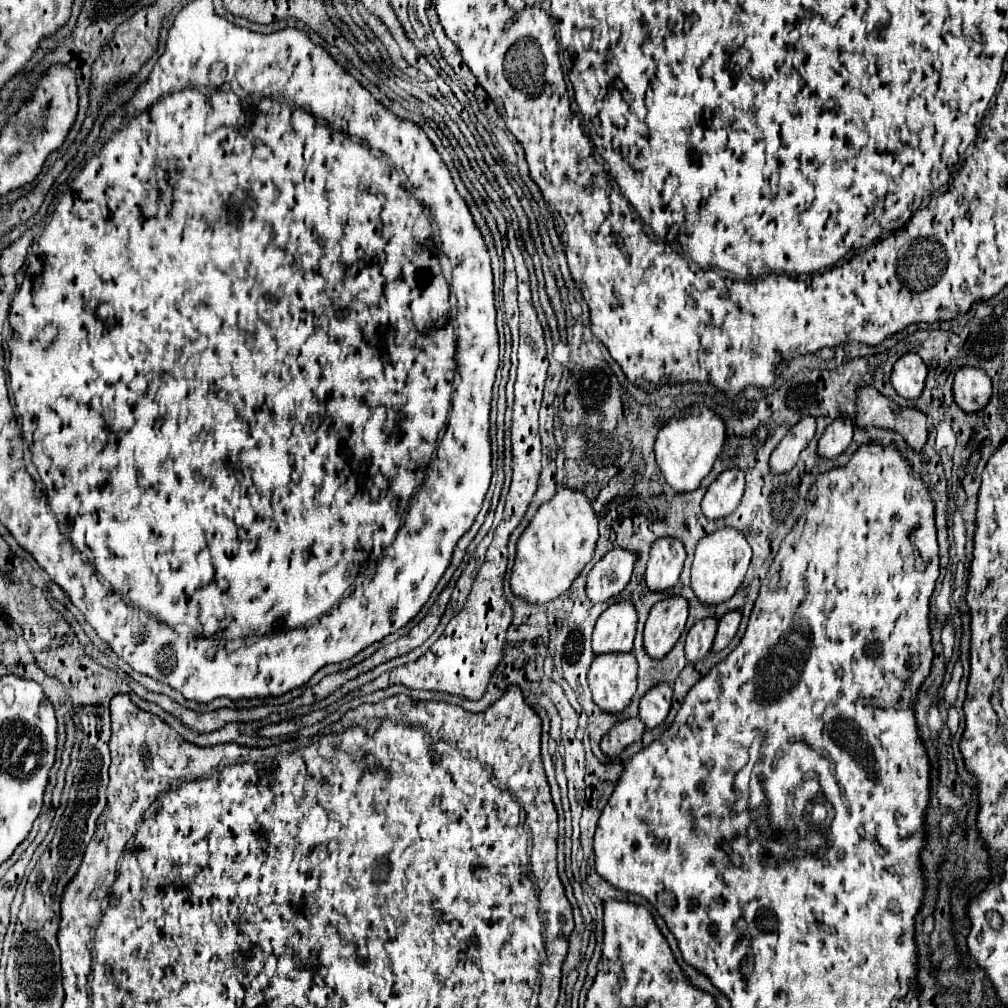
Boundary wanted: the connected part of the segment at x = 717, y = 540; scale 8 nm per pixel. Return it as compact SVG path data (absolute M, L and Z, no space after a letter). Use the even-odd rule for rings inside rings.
M722 528L712 534L706 534L698 542L694 562L692 562L692 590L698 596L698 600L706 602L708 606L728 602L744 582L744 576L746 576L746 570L750 564L750 556L752 556L752 550L750 550L744 534L740 534L738 530Z

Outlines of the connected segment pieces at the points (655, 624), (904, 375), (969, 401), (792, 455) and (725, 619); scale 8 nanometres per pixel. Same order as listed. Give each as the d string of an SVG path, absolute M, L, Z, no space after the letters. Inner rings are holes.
M668 596L652 606L644 626L644 650L650 658L664 658L684 632L688 602L682 596Z
M918 354L902 356L892 368L892 386L902 398L918 398L924 390L928 368Z
M962 368L956 372L954 400L966 414L984 410L990 398L992 398L992 382L984 370Z
M806 416L784 436L784 440L776 446L776 450L770 456L772 474L786 474L796 466L800 452L814 438L814 430L816 430L814 418Z
M730 610L718 620L718 632L716 632L716 640L714 640L714 646L712 646L714 654L724 650L732 642L732 638L736 636L736 630L740 626L740 618L742 618L740 610Z

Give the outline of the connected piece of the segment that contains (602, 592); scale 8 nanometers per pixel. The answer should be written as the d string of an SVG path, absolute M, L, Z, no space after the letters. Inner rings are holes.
M610 550L588 574L586 594L592 602L606 602L618 596L630 582L634 556L628 550Z

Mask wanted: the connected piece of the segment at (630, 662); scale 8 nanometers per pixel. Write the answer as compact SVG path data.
M602 654L596 656L588 672L594 704L608 712L622 712L636 692L638 664L634 654Z

